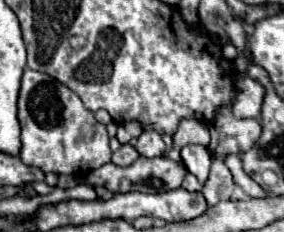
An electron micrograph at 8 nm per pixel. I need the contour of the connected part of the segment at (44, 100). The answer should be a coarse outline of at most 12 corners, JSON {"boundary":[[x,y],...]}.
{"boundary":[[24,70],[20,158],[84,178],[110,162],[76,92]]}

